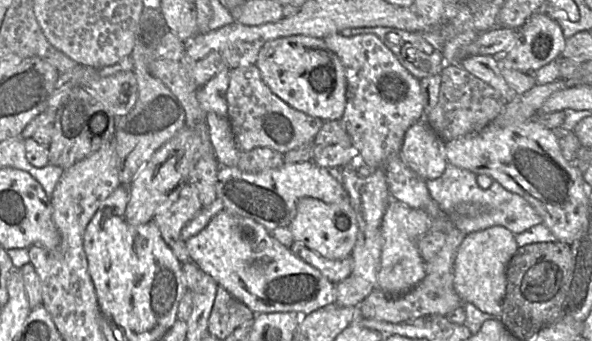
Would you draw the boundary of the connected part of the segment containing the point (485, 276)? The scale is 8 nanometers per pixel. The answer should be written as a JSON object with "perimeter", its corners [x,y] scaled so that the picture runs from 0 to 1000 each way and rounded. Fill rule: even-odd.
{"perimeter":[[[845,660],[787,689],[767,762],[765,836],[780,886],[797,889],[814,915],[845,930],[855,853],[855,783],[873,727],[870,689]]]}

